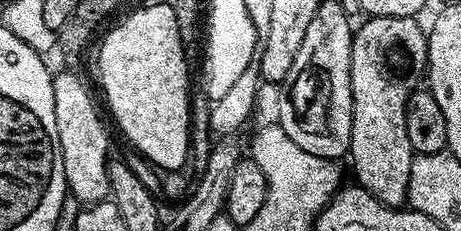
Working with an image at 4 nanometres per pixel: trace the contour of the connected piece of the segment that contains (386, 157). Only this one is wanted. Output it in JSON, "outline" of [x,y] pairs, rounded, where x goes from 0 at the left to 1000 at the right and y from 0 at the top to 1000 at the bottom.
{"outline":[[[798,74],[787,117],[768,134],[761,169],[761,645],[757,688],[770,714],[768,784],[839,892],[872,896],[883,861],[889,710],[896,654],[883,567],[883,463],[892,407],[920,351],[926,316],[928,134],[907,113],[900,78]]]}

